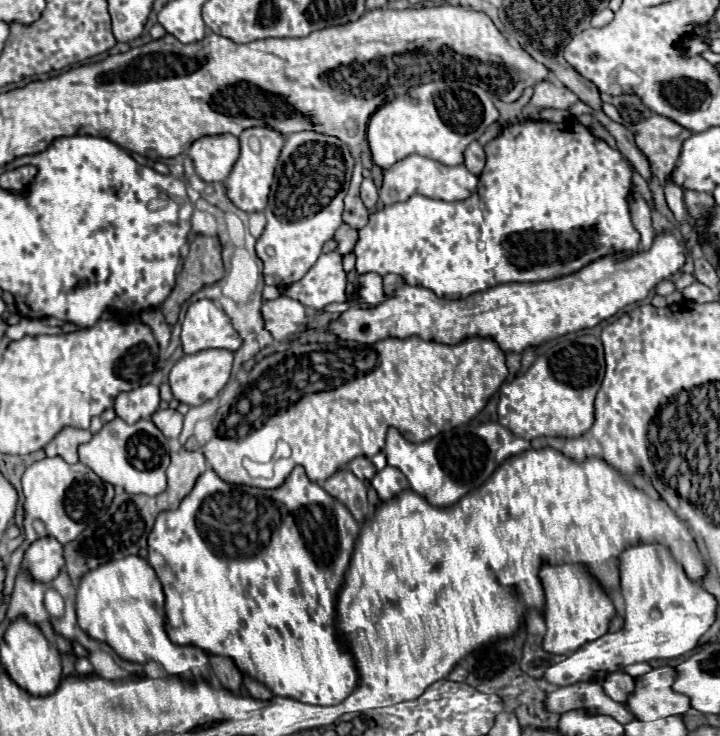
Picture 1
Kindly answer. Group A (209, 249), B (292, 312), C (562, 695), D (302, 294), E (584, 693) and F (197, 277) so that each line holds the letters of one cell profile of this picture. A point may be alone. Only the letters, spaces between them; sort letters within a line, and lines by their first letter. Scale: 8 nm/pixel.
A F
B
C E
D

